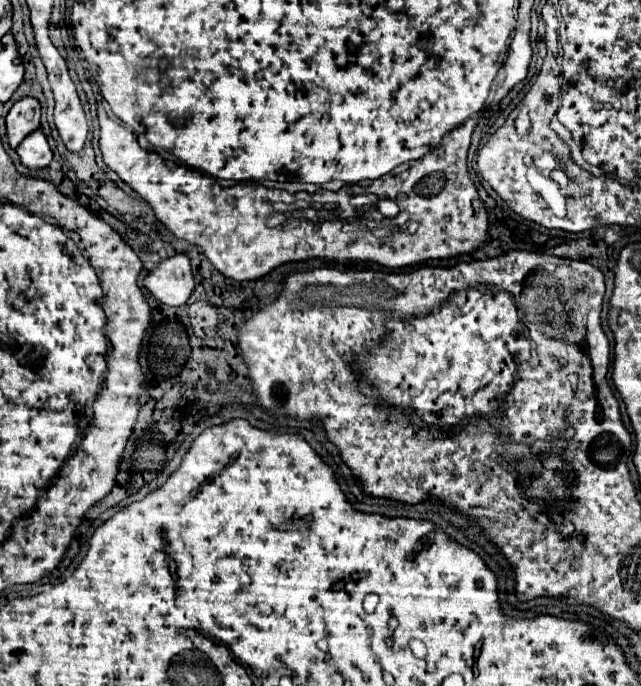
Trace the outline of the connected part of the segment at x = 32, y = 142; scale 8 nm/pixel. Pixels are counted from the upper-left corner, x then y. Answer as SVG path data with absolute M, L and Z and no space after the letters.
M37 128L35 132L31 132L17 148L17 154L21 158L21 162L31 168L31 170L37 170L37 168L45 168L49 166L51 158L53 158L53 152L47 144L47 136L43 134L41 128Z

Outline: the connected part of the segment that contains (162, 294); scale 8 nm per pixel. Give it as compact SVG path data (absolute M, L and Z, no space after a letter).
M177 254L163 260L143 284L165 306L185 306L195 286L189 256Z

